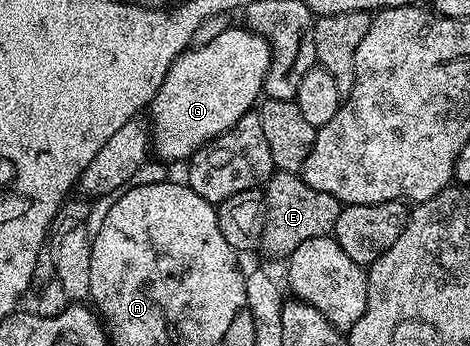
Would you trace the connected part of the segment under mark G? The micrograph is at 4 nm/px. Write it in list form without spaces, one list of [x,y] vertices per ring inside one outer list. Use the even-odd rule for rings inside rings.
[[[232,25],[209,45],[192,46],[177,56],[149,108],[154,154],[190,160],[206,143],[237,125],[260,102],[270,65],[267,36],[243,25]]]

